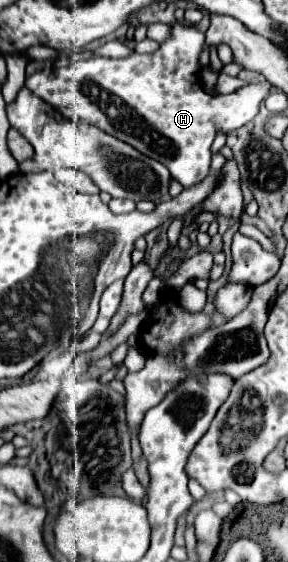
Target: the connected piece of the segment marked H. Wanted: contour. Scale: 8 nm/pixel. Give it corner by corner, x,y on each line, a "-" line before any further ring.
177,22
171,38
155,54
133,54
129,58
95,56
69,66
41,68
25,80
39,98
55,106
71,120
87,120
107,134
131,144
145,156
165,164
185,188
209,174
211,144
219,130
225,134
241,128
259,112
261,100
269,94
267,80
245,84
225,96
211,96
199,82
199,52
205,34

